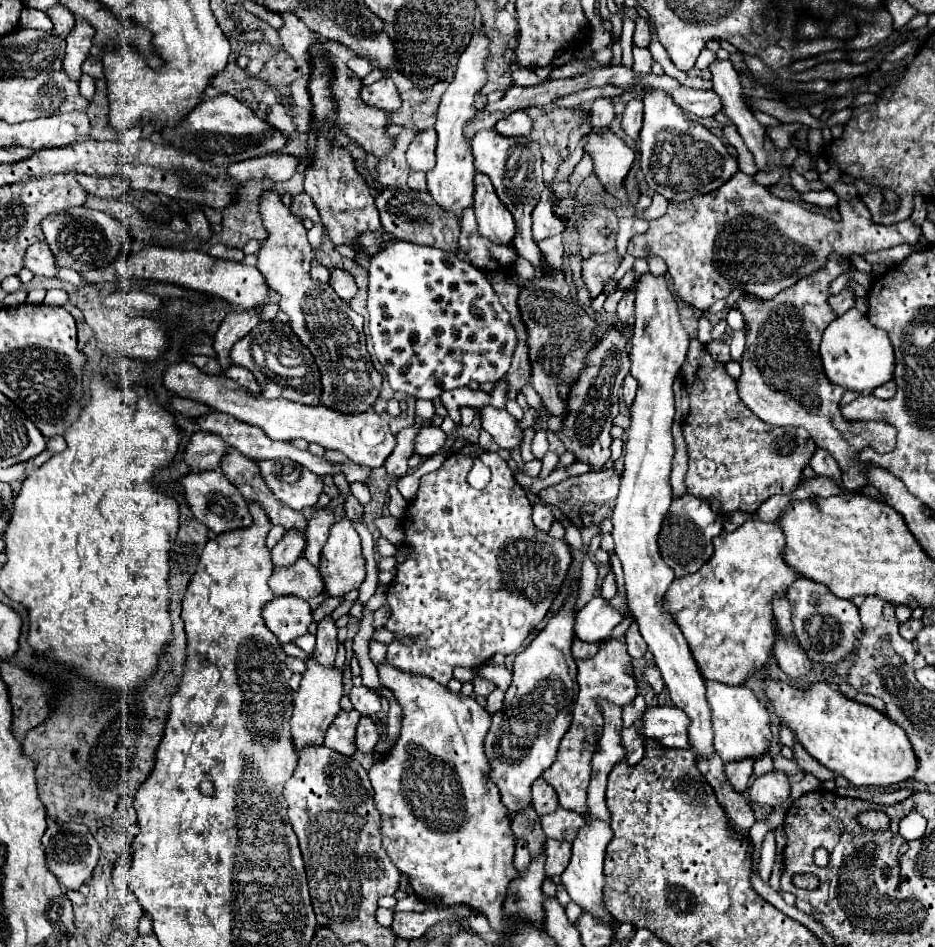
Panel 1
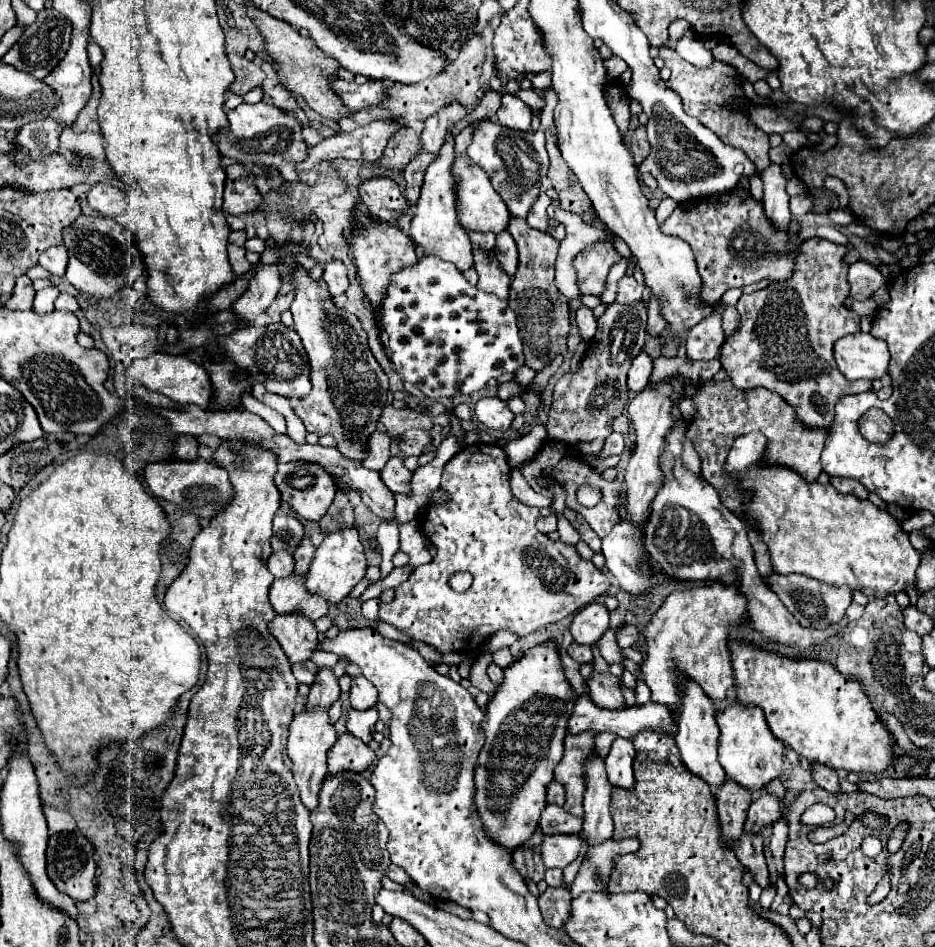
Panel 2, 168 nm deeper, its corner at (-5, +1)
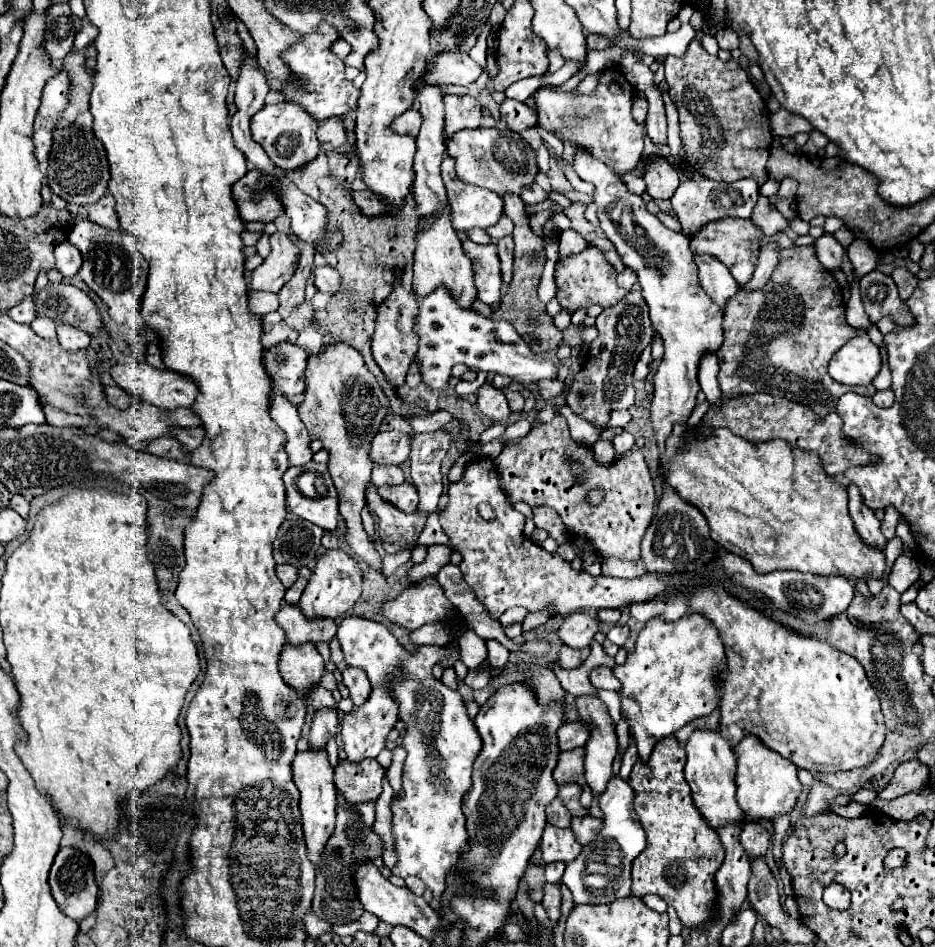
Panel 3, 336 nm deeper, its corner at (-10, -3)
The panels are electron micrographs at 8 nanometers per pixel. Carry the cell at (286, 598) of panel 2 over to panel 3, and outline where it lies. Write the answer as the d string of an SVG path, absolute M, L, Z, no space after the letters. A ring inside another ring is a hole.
M282 602L280 612L276 614L276 622L286 632L286 640L290 644L304 644L304 642L330 642L330 638L336 634L336 622L334 620L308 620L304 612L300 612L298 604Z

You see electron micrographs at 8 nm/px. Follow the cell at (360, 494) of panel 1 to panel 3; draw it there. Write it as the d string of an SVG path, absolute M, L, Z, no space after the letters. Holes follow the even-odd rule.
M342 340L326 344L322 352L310 354L306 366L306 390L304 402L298 406L298 416L306 424L310 438L318 438L322 446L330 452L328 470L338 488L340 498L340 514L344 516L348 530L346 538L358 558L366 560L374 568L382 568L380 554L370 544L362 520L360 510L366 506L364 488L370 484L372 460L368 458L368 450L372 446L372 436L380 430L384 416L388 414L390 402L378 384L378 378L368 372L364 358L350 344Z

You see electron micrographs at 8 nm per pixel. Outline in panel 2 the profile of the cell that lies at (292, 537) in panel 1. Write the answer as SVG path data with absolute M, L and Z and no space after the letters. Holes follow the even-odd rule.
M273 552L269 556L267 568L275 578L287 578L293 574L293 556L289 552Z

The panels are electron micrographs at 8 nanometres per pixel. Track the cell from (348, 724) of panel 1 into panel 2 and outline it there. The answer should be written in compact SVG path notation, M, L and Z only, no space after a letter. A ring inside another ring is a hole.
M347 732L327 752L327 764L329 764L331 776L339 772L359 772L361 774L373 764L373 760L375 760L375 752L361 740L347 736Z

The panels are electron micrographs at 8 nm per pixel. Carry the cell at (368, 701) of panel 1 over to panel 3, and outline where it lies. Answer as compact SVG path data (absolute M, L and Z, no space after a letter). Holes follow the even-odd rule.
M348 666L348 668L342 672L342 676L344 676L344 684L346 684L348 690L350 690L350 698L352 698L354 706L364 704L364 700L368 700L370 692L372 692L372 686L370 686L370 682L368 682L366 672L360 670L360 668Z

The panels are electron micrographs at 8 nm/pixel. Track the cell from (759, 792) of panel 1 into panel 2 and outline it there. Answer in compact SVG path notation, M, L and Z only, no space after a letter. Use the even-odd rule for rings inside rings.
M763 792L761 798L757 798L751 806L749 806L749 814L745 820L745 832L747 834L759 834L765 826L775 824L781 818L781 802Z

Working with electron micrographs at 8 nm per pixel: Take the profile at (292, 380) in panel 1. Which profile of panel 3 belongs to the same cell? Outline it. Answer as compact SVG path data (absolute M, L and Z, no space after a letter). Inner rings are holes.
M280 342L264 350L262 364L272 378L272 388L284 396L296 396L304 392L306 386L306 368L308 352L292 342Z

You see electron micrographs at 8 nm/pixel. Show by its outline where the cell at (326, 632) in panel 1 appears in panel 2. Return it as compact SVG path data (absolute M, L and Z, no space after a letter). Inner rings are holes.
M321 668L319 674L317 674L317 680L315 684L311 686L311 692L307 696L307 708L331 708L337 700L339 700L341 692L339 692L339 684L337 684L337 678L333 676L331 670L325 670Z

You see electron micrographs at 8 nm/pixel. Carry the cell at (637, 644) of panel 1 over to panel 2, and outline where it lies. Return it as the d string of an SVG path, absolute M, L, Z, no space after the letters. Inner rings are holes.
M621 626L617 630L617 644L619 644L619 648L633 646L637 642L637 638L639 638L639 630L635 626Z

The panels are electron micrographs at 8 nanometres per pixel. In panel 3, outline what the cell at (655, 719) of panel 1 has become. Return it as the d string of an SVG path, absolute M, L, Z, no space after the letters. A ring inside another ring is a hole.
M584 720L566 722L558 730L558 746L560 750L574 750L578 746L584 746L588 742L588 724Z

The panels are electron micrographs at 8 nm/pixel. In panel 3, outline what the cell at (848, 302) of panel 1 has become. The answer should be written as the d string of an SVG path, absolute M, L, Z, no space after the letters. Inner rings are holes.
M872 270L866 276L862 276L860 294L866 314L872 322L878 322L882 316L892 316L898 326L912 324L912 316L908 314L908 308L900 300L896 284L888 274Z

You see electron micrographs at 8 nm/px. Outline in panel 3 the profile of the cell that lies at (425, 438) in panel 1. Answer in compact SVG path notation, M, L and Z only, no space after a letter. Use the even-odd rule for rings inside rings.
M378 432L372 440L370 458L374 464L402 464L408 460L410 434L402 432Z

